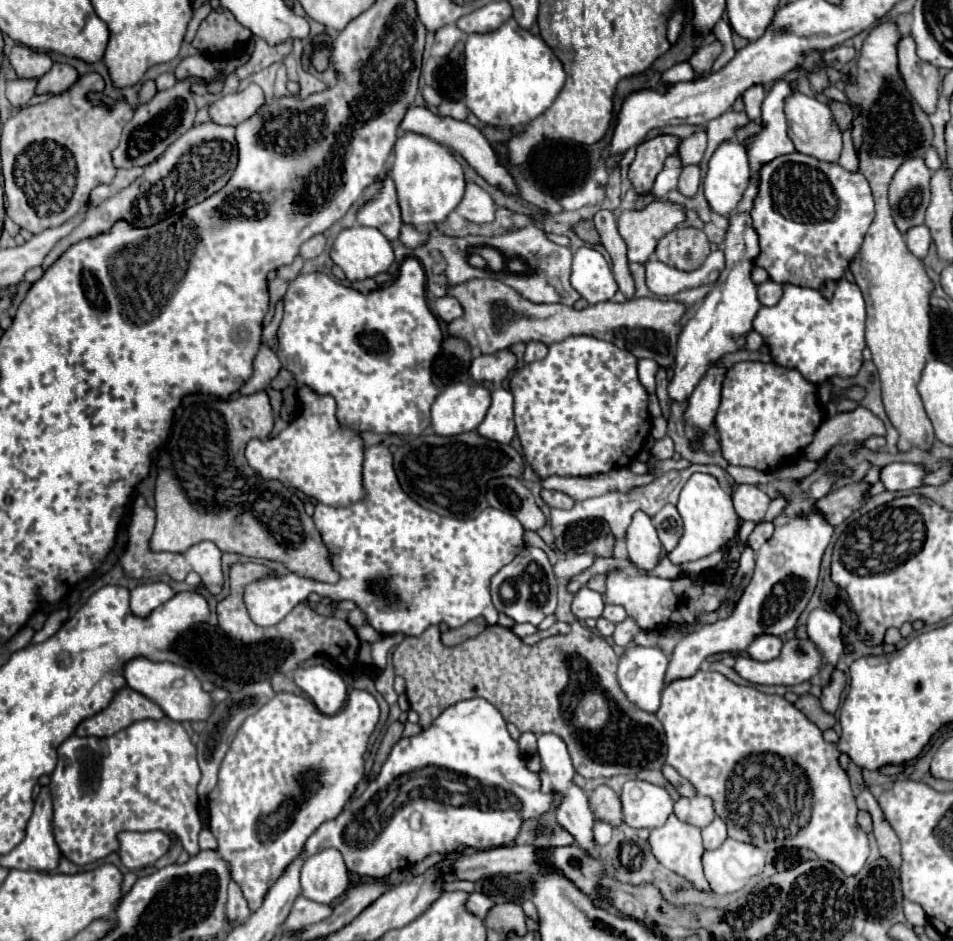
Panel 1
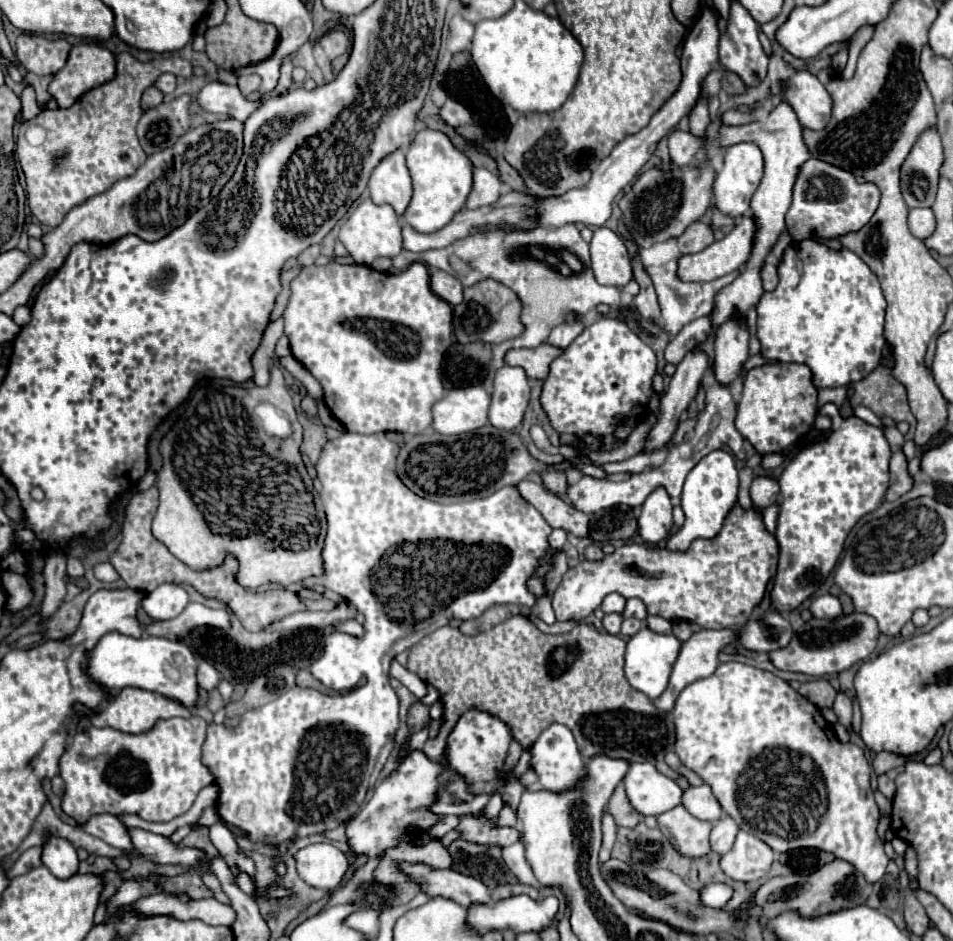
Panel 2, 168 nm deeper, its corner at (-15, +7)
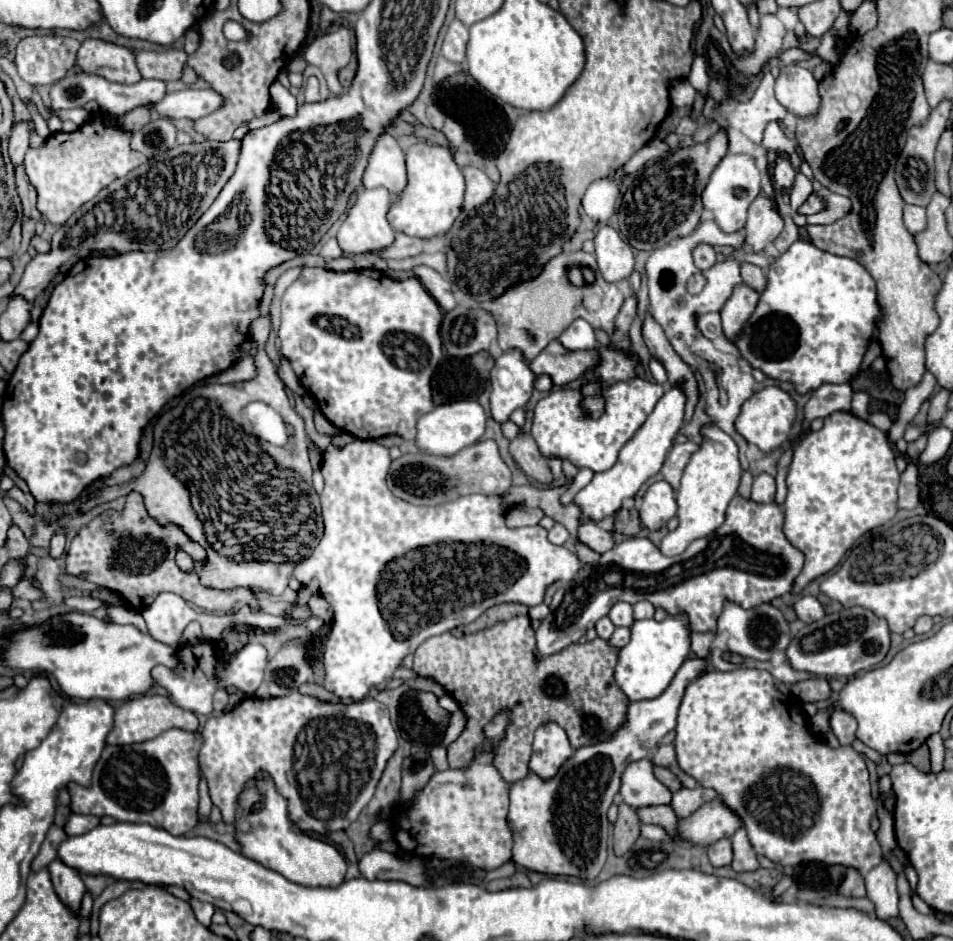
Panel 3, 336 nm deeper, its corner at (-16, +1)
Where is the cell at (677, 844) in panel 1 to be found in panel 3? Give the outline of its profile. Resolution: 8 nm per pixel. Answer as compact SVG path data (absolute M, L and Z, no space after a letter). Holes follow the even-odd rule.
M650 805L650 807L640 807L636 809L638 817L642 823L652 823L652 825L660 825L664 827L668 833L676 833L676 825L678 825L678 817L672 811L670 805Z

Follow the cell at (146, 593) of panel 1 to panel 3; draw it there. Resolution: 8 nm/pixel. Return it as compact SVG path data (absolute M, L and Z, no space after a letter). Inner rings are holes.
M160 593L150 607L142 611L142 617L146 621L148 633L160 641L162 645L176 652L176 645L180 643L180 637L190 621L194 621L198 615L194 609L176 593Z

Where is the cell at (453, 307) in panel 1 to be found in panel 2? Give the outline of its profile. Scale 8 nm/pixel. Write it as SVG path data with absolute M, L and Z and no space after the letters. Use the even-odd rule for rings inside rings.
M433 271L431 273L431 289L445 299L449 305L463 303L463 285L453 275L447 275L445 271Z

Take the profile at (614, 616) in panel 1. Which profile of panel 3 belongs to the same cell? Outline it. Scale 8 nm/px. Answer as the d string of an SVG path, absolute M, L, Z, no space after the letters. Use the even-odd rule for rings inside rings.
M638 601L634 605L634 617L636 619L652 619L654 617L654 605L650 601Z

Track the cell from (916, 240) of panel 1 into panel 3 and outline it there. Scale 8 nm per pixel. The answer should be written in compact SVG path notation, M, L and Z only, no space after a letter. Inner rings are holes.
M906 205L904 207L904 225L914 235L926 229L926 209L918 205Z

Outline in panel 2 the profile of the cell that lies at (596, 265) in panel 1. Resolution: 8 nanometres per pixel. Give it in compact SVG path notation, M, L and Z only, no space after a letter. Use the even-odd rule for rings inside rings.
M599 227L591 239L591 269L601 285L625 287L633 279L631 257L623 239L607 227Z

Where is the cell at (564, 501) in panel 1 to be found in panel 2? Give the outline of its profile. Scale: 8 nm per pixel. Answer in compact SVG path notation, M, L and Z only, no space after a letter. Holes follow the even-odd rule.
M545 471L545 473L541 473L541 477L543 477L543 485L545 485L551 493L555 493L555 495L567 495L569 483L567 483L565 473Z

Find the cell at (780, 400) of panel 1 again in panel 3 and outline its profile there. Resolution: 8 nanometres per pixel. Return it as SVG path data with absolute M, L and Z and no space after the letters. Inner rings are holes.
M766 387L762 391L754 393L744 403L742 413L736 419L736 429L748 443L756 445L764 453L770 453L770 451L780 449L788 441L794 419L796 419L796 405L790 399L790 395L778 387Z

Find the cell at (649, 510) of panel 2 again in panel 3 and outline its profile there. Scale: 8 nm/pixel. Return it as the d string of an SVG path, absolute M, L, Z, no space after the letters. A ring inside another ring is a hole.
M656 481L648 487L644 497L638 503L642 525L648 529L660 529L676 515L674 489L666 481Z

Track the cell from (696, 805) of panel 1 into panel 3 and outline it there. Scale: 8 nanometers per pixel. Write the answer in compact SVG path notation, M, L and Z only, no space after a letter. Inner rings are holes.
M698 785L696 789L678 789L676 793L672 793L672 801L670 807L674 809L674 813L678 817L688 817L690 813L694 813L702 803L712 801L716 797L714 789L706 789L702 785Z

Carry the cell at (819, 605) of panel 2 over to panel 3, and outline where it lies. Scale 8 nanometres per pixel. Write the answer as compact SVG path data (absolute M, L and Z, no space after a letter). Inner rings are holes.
M810 595L798 597L798 601L794 603L794 611L796 611L796 617L804 623L812 623L812 621L818 621L820 617L824 617L822 605L818 603L816 597L810 597Z

